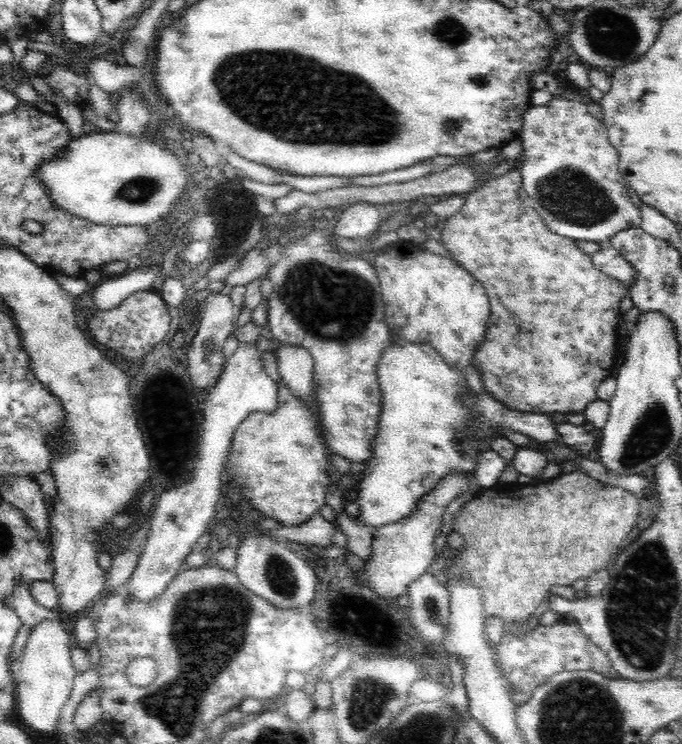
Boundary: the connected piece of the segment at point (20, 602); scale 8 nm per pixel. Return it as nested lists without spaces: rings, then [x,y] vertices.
[[[16,583],[11,596],[11,609],[20,617],[22,624],[26,624],[30,631],[44,619],[50,621],[60,620],[58,611],[48,609],[42,605],[30,593],[30,584]]]

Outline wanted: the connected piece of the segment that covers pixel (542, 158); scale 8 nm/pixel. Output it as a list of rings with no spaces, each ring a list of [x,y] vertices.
[[[553,97],[543,106],[531,105],[522,116],[522,130],[518,137],[523,145],[524,160],[521,185],[528,194],[527,204],[536,210],[546,227],[556,235],[576,241],[601,244],[618,232],[641,226],[641,211],[628,195],[628,184],[619,169],[619,154],[607,137],[602,120],[597,120],[586,109],[584,102]]]

